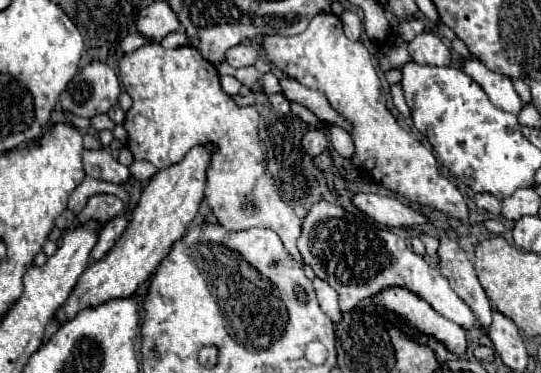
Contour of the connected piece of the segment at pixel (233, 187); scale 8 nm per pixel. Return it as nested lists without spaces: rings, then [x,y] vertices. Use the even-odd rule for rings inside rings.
[[[147,42],[131,54],[125,54],[119,60],[119,76],[123,88],[133,98],[133,106],[125,116],[125,130],[127,130],[127,148],[131,150],[135,160],[147,160],[155,168],[173,166],[185,158],[185,154],[193,146],[213,144],[217,150],[207,166],[207,186],[205,186],[205,200],[219,220],[219,224],[227,230],[249,230],[255,226],[273,230],[281,242],[285,244],[287,252],[295,258],[299,266],[303,266],[303,258],[295,246],[301,234],[301,220],[295,216],[293,208],[279,196],[275,188],[275,180],[267,170],[265,162],[265,142],[259,138],[257,124],[259,112],[255,106],[237,106],[233,96],[225,94],[219,84],[219,74],[213,64],[209,64],[195,46],[179,46],[173,50],[163,48],[159,42]]]

